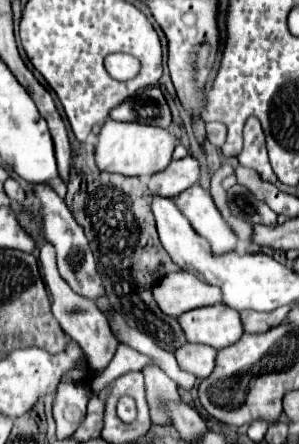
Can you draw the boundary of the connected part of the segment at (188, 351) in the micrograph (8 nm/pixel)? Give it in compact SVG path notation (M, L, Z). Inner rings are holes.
M185 344L175 350L179 368L197 378L207 378L213 372L215 356L217 356L217 350L205 344Z

